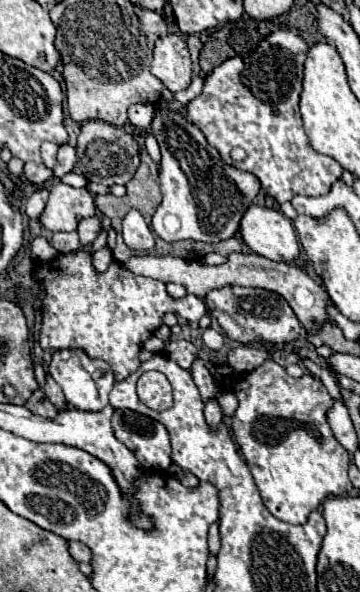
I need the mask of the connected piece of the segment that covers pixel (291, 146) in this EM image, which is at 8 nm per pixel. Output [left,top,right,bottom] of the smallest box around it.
[186,30,342,204]

